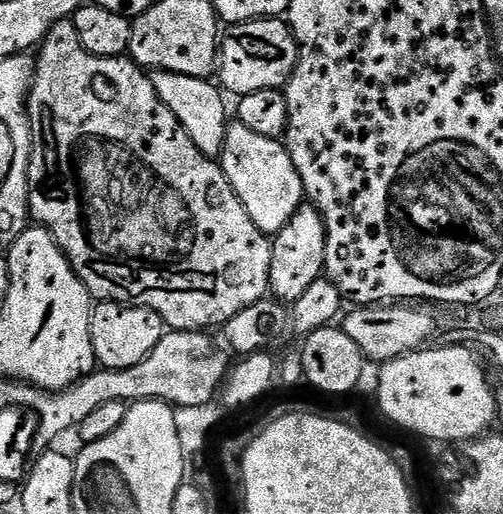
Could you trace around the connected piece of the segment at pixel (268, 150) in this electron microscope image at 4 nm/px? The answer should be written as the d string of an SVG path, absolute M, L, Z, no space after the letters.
M238 120L227 128L225 144L221 155L221 165L233 192L245 204L249 220L261 228L261 232L274 236L293 220L293 216L304 205L303 181L289 156L286 145L278 138L261 136L253 128L245 128Z

